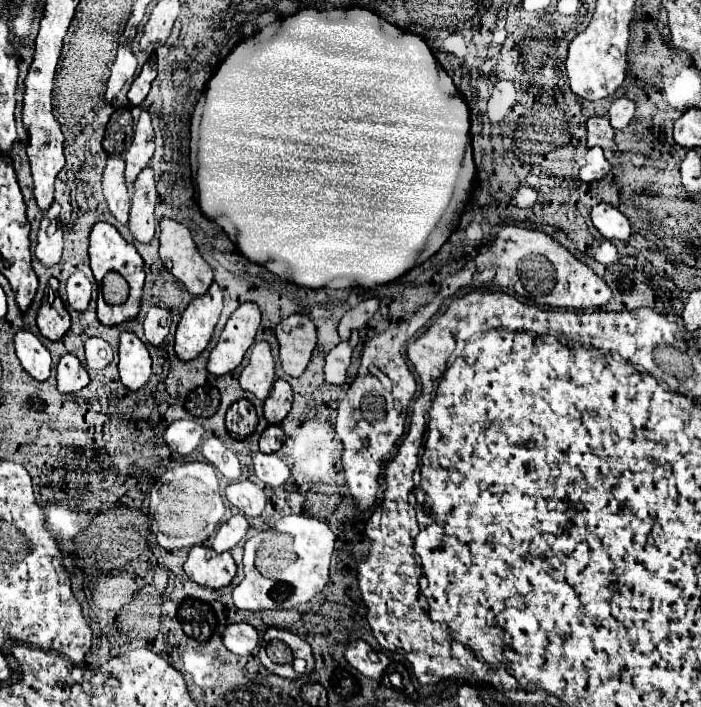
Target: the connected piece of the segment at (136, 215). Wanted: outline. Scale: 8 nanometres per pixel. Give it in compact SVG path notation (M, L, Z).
M145 167L133 183L133 199L131 199L131 213L129 213L129 229L135 239L151 241L155 233L155 211L157 203L157 187L153 179L153 169Z

